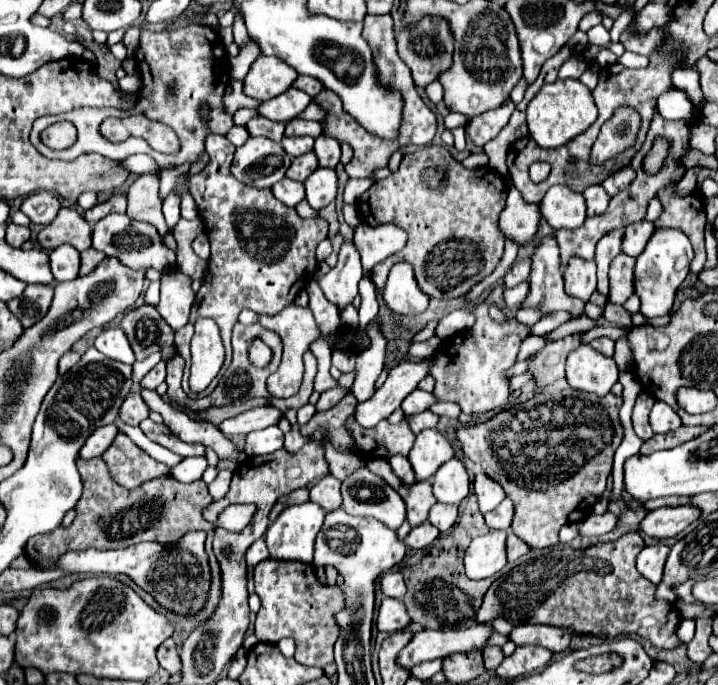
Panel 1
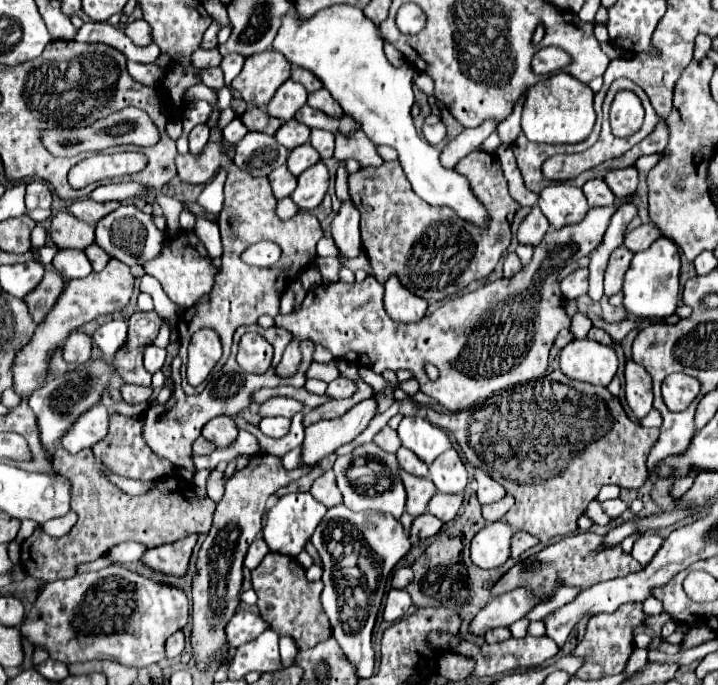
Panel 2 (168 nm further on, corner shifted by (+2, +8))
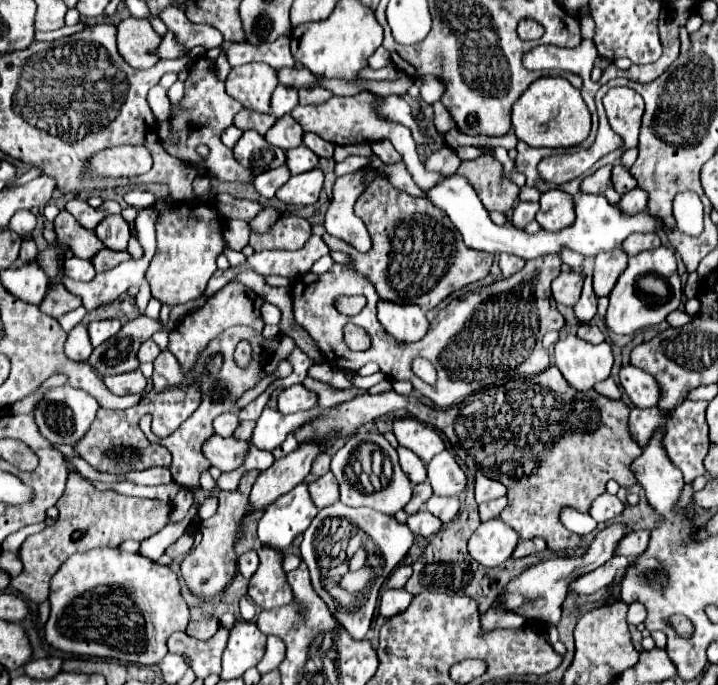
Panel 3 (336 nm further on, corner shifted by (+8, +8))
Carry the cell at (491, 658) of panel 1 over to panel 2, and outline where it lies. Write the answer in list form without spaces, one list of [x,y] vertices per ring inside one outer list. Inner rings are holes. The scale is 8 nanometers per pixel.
[[[506,627],[506,629],[494,629],[494,631],[486,631],[486,635],[484,635],[484,639],[486,639],[486,643],[498,643],[498,641],[506,641],[506,639],[510,639],[512,637],[512,633],[510,633],[510,629]]]

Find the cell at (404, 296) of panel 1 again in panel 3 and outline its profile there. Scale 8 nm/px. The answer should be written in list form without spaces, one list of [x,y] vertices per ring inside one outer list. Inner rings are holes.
[[[378,301],[378,321],[392,333],[394,339],[410,343],[418,341],[428,331],[428,319],[418,305],[400,305],[392,301]]]

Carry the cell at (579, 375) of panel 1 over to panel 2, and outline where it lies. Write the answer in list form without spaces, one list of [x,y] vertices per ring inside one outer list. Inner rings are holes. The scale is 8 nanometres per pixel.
[[[574,339],[560,353],[560,369],[576,381],[606,387],[618,369],[618,357],[612,347],[590,339]]]

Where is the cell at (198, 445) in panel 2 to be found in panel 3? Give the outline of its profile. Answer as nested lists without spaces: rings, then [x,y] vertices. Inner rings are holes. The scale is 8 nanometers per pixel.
[[[212,435],[210,439],[206,439],[202,443],[204,457],[214,467],[218,467],[220,471],[232,471],[232,469],[236,469],[244,461],[246,451],[248,451],[246,443],[236,441],[234,437],[226,437],[224,439],[224,437]]]

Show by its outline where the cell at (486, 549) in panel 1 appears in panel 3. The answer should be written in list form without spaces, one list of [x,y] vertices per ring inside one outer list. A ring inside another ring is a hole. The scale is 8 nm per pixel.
[[[490,519],[482,523],[468,541],[468,551],[484,567],[498,567],[504,563],[518,543],[518,533],[502,523],[500,519]]]

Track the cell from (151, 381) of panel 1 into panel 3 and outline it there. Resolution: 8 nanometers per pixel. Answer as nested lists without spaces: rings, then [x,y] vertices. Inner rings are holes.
[[[148,339],[146,343],[142,343],[142,347],[140,347],[140,351],[138,351],[138,361],[140,361],[140,363],[154,363],[158,355],[160,355],[158,345],[156,345],[152,339]]]

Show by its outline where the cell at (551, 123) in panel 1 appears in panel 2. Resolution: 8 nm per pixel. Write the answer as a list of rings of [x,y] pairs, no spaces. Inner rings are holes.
[[[556,73],[528,89],[522,107],[522,131],[532,143],[582,143],[592,133],[596,113],[592,107],[592,89],[572,75]]]

